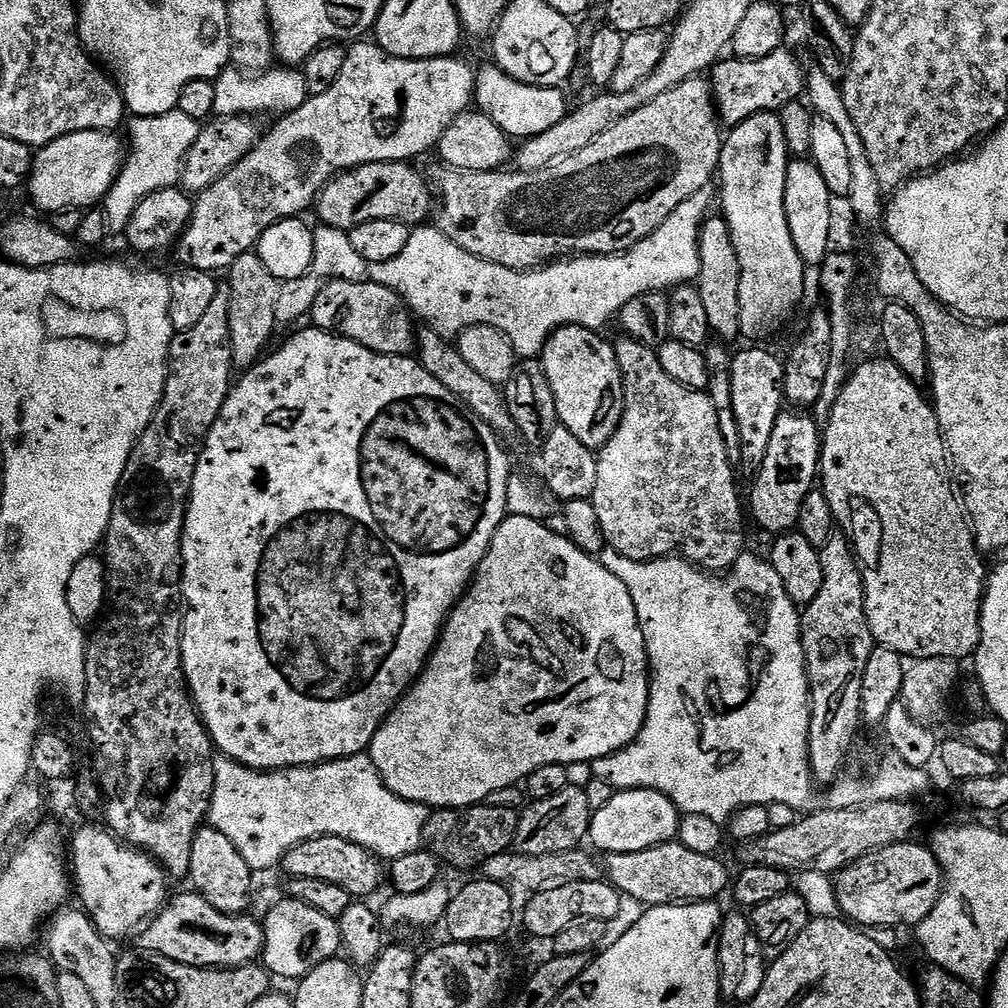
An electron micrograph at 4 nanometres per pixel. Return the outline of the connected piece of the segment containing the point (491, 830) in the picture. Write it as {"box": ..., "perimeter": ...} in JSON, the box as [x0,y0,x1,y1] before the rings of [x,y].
{"box":[424,802,520,869],"perimeter":[[[485,802],[471,808],[453,810],[442,808],[433,811],[424,827],[427,847],[452,868],[479,869],[490,858],[509,851],[514,834],[520,825],[520,812],[514,808],[494,808]]]}

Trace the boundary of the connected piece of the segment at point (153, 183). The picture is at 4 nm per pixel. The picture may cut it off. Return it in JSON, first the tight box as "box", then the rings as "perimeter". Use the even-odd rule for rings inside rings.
{"box":[102,111,201,233],"perimeter":[[[180,111],[167,112],[157,116],[138,116],[131,121],[132,129],[126,135],[126,159],[120,169],[114,186],[110,186],[102,201],[102,210],[108,219],[109,229],[113,233],[123,233],[127,229],[138,202],[163,188],[179,185],[184,171],[184,160],[188,151],[198,138],[201,121],[190,118]]]}

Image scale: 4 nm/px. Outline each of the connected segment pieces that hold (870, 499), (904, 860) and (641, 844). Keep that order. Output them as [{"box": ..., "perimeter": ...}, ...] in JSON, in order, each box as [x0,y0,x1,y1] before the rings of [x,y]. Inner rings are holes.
[{"box":[818,359,985,662],"perimeter":[[[879,359],[857,363],[830,406],[828,425],[822,428],[818,484],[830,502],[830,510],[834,510],[839,531],[851,540],[860,561],[864,609],[873,641],[903,658],[960,662],[980,645],[985,557],[976,546],[972,525],[954,487],[935,407],[925,393],[920,393],[921,385],[906,378],[893,360]]]},{"box":[835,842,944,930],"perimeter":[[[917,842],[891,844],[835,873],[838,906],[851,923],[864,930],[908,928],[918,925],[934,906],[944,887],[944,873],[931,847]]]},{"box":[588,788,681,854],"perimeter":[[[629,788],[617,791],[607,806],[602,806],[602,810],[592,814],[592,825],[588,828],[590,844],[593,844],[591,847],[601,848],[601,853],[611,854],[637,852],[667,844],[677,839],[681,815],[674,802],[670,802],[670,798],[666,798],[666,794],[658,790]]]}]

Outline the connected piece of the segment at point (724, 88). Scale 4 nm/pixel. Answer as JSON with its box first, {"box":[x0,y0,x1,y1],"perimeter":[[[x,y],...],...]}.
{"box":[710,46,806,126],"perimeter":[[[782,46],[774,54],[766,54],[766,58],[721,59],[711,69],[710,83],[719,119],[725,125],[735,126],[759,112],[779,113],[790,102],[800,100],[806,92],[806,64]]]}

